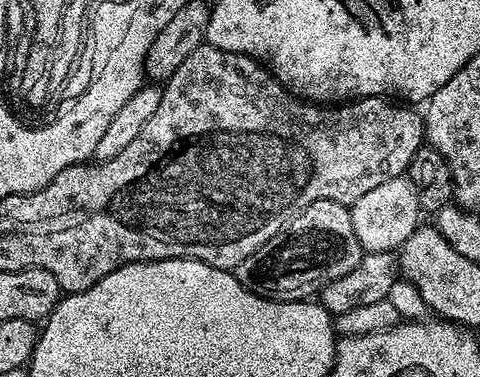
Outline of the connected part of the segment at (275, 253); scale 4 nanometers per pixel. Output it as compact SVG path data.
M316 201L297 212L256 253L244 257L232 273L244 289L256 293L258 298L291 304L305 300L305 295L313 291L315 294L328 281L336 281L336 277L344 277L344 273L356 269L363 254L356 231L352 229L349 206L336 201Z

